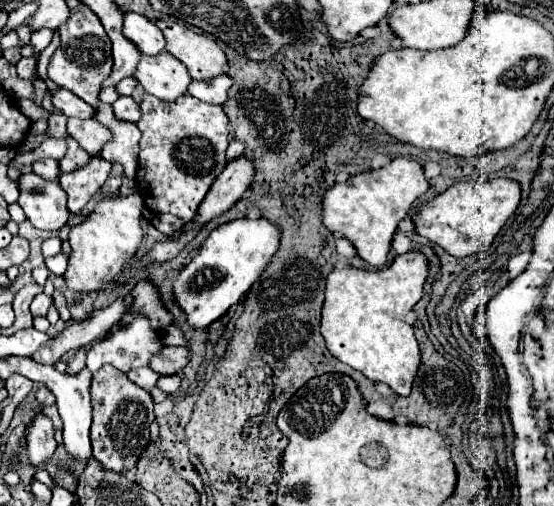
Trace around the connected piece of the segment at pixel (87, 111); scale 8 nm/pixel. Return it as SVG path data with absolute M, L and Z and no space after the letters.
M57 89L57 93L53 95L53 105L57 109L61 109L67 117L77 117L77 119L91 119L91 117L95 117L95 109L89 103L85 103L83 99L75 97L67 89Z

